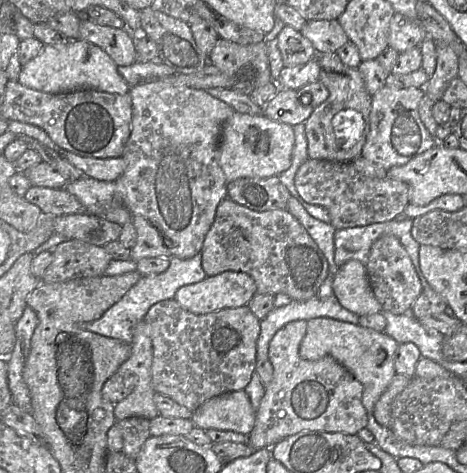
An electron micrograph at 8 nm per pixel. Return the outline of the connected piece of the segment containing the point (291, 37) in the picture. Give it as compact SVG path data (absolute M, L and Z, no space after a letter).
M285 25L276 41L284 67L306 64L318 55L312 43L291 26Z

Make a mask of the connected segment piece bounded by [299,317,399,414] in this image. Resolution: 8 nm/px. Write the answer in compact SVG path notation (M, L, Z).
M331 318L310 319L306 325L306 334L299 347L299 355L304 360L316 361L325 356L333 357L343 365L362 385L362 403L368 414L396 374L394 354L399 344L385 332L350 324Z

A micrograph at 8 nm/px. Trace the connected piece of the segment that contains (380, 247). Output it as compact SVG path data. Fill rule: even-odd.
M384 235L378 238L371 246L365 269L382 311L395 315L408 314L423 289L411 258L399 239L394 235Z

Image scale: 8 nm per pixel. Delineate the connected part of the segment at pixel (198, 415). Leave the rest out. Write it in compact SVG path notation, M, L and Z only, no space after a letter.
M245 390L216 396L192 413L190 420L204 430L234 431L248 435L253 430L256 409Z

